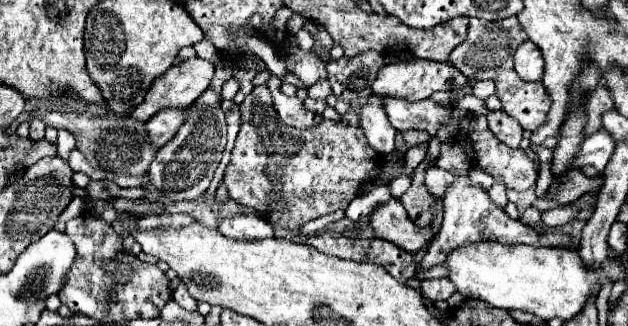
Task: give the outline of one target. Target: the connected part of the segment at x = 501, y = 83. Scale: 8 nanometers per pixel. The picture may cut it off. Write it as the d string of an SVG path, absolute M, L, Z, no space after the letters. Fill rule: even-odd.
M508 17L508 19L500 19L500 21L484 21L484 19L470 19L470 27L468 27L468 37L464 43L460 43L452 53L450 53L450 63L462 71L466 77L474 77L474 79L490 79L496 83L496 95L500 97L504 111L514 117L522 129L530 129L536 131L544 121L546 121L546 113L552 105L546 89L542 87L540 81L528 83L524 79L518 77L518 73L514 71L512 65L512 55L516 51L516 47L520 43L524 43L528 37L524 33L524 29L520 27L516 17Z

